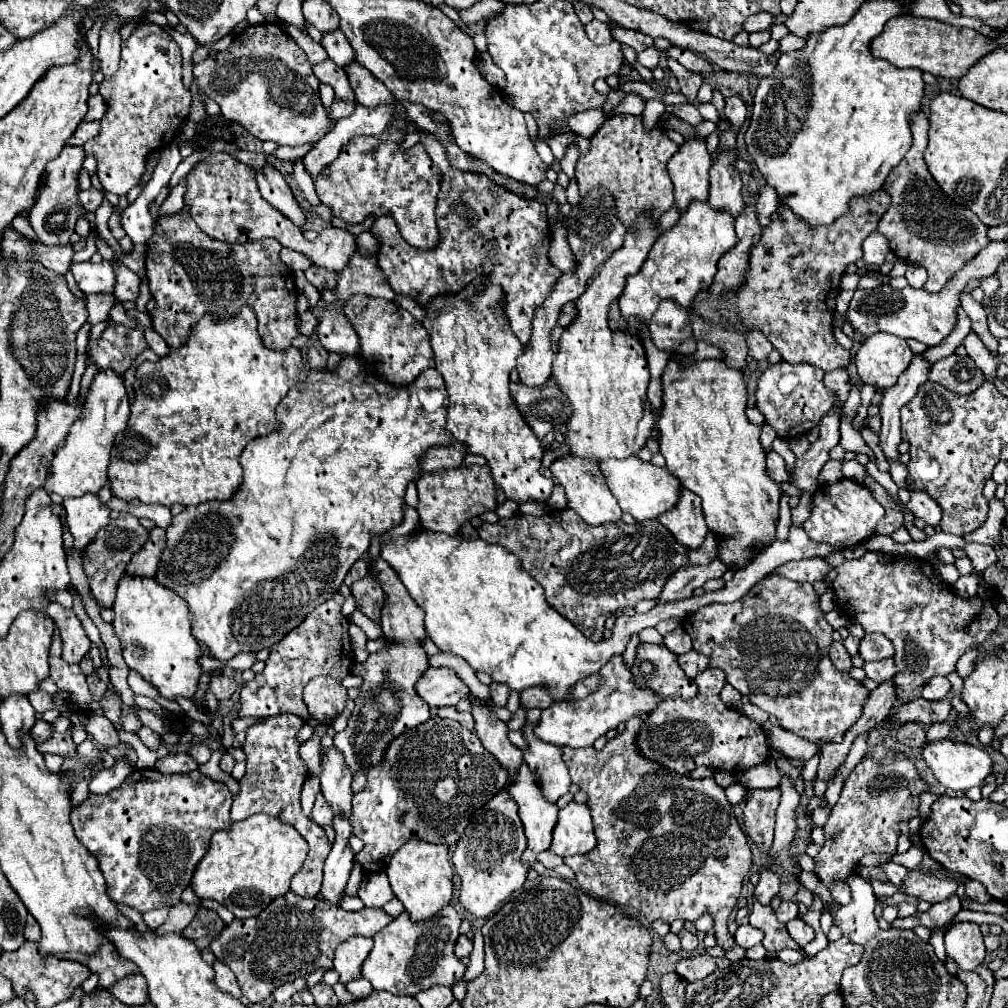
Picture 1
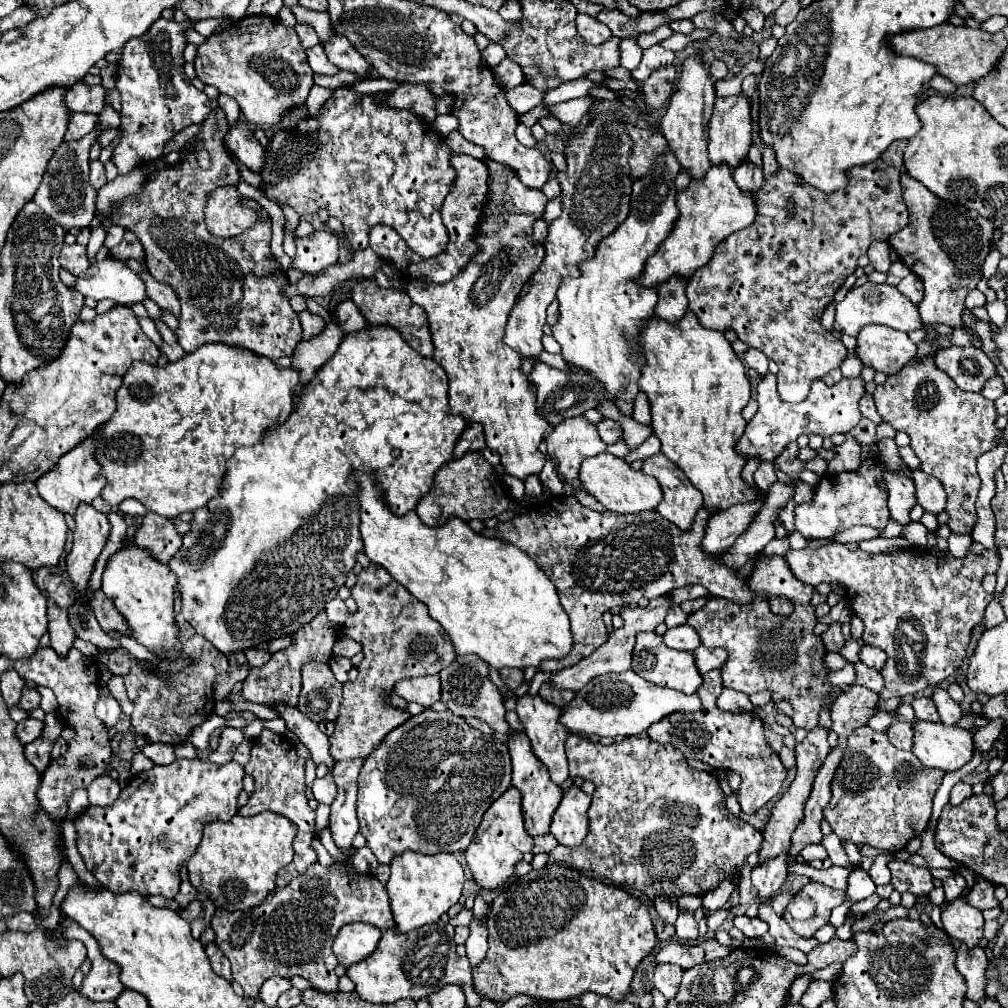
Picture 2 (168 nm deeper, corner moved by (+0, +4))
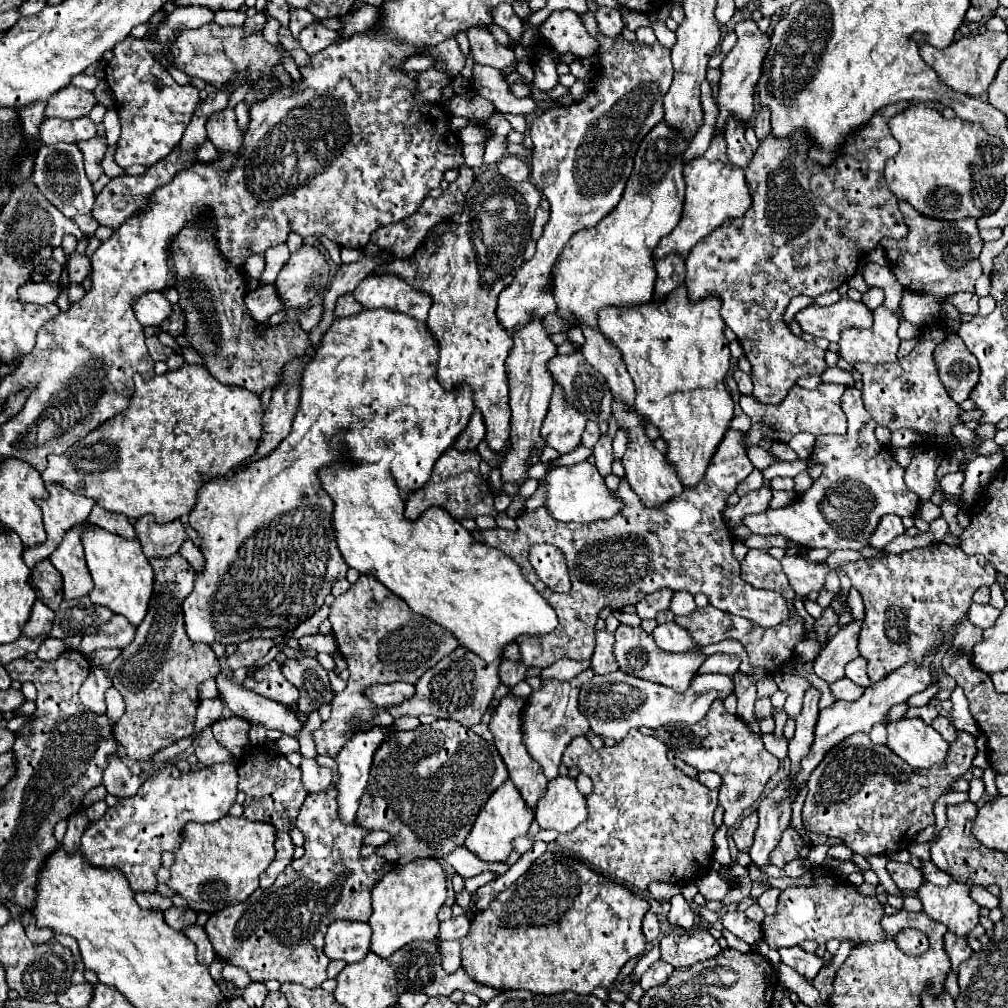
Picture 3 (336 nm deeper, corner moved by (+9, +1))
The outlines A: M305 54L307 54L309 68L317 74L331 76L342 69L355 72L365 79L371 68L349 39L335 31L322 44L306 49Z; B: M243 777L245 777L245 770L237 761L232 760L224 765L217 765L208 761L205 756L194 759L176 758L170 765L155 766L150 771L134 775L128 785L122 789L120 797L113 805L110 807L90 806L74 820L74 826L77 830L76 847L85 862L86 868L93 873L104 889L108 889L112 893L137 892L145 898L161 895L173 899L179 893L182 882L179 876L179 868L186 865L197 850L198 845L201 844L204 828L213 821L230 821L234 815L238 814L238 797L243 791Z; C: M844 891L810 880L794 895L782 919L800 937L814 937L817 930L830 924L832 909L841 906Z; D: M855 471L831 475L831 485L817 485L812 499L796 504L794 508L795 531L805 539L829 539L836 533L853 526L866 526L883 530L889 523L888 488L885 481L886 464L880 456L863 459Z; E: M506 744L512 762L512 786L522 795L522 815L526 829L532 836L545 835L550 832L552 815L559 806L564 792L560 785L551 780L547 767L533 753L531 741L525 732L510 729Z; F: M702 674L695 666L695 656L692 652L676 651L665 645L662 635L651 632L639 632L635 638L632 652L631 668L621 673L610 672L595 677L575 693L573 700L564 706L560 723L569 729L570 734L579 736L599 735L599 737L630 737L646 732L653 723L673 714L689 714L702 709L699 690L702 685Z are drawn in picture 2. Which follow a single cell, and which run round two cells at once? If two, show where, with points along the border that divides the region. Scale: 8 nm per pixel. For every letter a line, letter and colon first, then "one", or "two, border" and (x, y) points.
A: two, border (322, 43), (324, 54), (339, 70)
B: one
C: one
D: one
E: one
F: two, border (631, 668), (654, 684), (675, 688), (687, 694), (698, 692)

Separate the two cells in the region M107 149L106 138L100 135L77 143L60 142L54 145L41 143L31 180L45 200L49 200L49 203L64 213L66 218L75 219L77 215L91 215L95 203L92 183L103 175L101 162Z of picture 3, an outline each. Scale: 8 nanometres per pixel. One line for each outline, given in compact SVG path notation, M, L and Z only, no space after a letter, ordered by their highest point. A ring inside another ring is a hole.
M96 135L90 140L77 142L77 145L83 154L86 176L90 180L90 183L94 183L103 175L101 162L108 149L106 138Z
M60 142L54 145L41 143L31 180L45 200L49 200L49 203L64 213L66 218L75 219L77 215L91 215L93 212L95 194L92 183L86 176L83 154L77 143Z

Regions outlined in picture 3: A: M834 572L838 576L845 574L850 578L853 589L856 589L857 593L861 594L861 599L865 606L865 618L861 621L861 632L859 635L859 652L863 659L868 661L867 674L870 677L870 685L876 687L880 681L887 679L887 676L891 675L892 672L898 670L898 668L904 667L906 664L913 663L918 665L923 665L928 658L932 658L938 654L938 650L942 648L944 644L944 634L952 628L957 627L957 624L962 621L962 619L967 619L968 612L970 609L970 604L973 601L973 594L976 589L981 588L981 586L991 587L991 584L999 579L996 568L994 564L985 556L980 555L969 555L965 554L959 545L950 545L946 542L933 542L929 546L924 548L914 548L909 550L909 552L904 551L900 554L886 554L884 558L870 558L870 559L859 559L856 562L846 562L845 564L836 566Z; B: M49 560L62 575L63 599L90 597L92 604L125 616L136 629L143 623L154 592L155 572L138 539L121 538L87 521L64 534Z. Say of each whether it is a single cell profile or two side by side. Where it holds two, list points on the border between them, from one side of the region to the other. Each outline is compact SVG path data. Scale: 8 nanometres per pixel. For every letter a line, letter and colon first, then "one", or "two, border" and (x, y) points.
A: one
B: two, border (93, 527), (90, 527), (81, 536), (84, 559), (93, 584), (89, 596)

